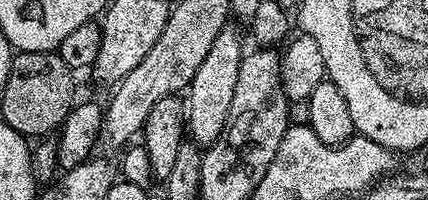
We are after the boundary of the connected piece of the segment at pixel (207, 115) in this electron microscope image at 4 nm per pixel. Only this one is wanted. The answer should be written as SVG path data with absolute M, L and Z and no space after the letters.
M232 26L219 30L219 36L211 45L207 58L195 70L195 78L187 89L187 132L198 146L208 146L217 141L227 126L227 114L231 110L231 98L235 98L235 81L239 78L239 66L243 59L241 36Z

